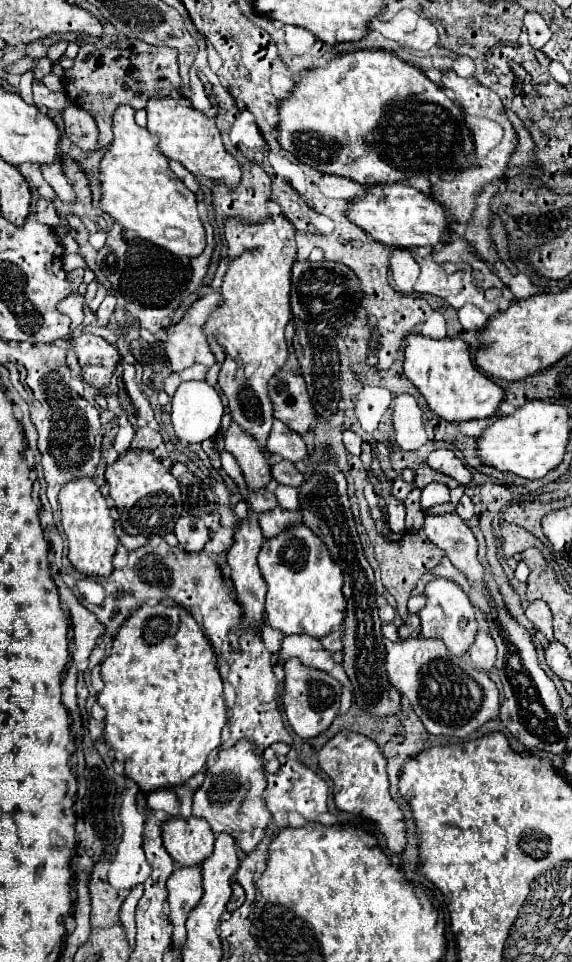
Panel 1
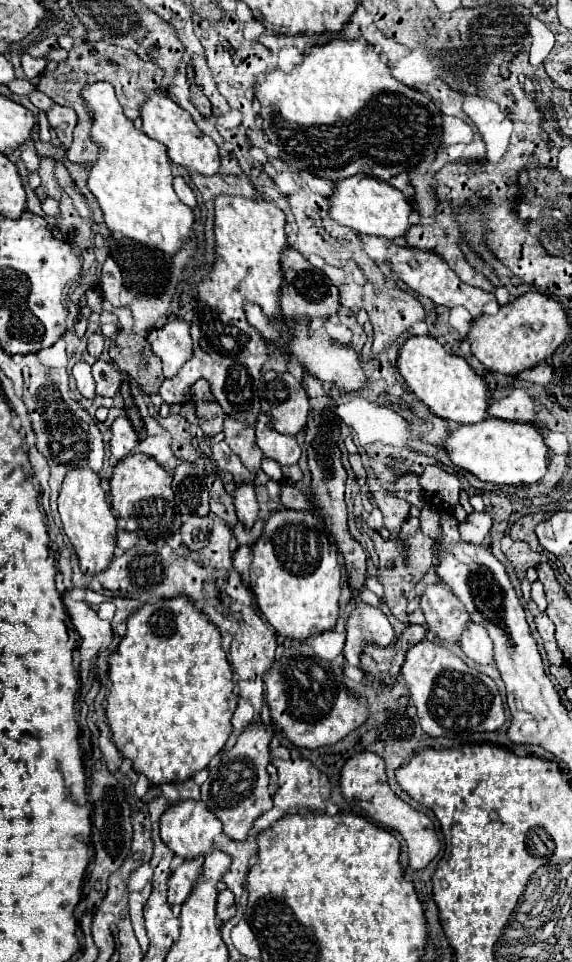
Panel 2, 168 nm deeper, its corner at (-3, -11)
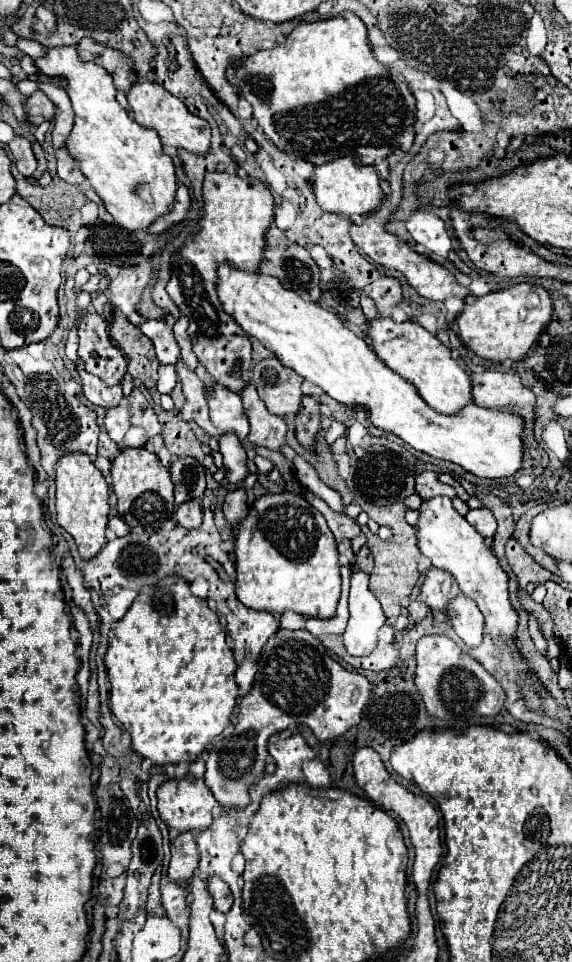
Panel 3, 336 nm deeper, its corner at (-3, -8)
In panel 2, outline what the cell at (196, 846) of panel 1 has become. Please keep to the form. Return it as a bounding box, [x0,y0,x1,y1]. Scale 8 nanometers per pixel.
[161,799,223,859]

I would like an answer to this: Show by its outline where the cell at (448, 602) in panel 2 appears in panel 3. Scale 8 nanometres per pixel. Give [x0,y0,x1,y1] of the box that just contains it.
[419,566,459,614]

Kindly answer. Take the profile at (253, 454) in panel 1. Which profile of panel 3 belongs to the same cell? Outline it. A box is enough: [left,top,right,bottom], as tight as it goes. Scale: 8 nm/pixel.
[209,386,249,442]

